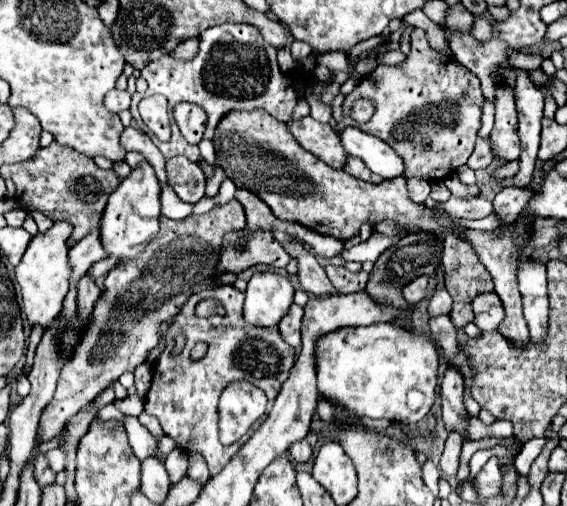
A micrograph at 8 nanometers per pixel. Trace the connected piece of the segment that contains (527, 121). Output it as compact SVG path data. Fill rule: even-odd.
M522 71L516 79L516 109L518 109L518 135L522 143L520 153L520 171L512 179L504 179L504 185L510 187L528 187L534 165L536 153L540 143L540 123L542 123L542 109L544 97L528 79L528 73Z

